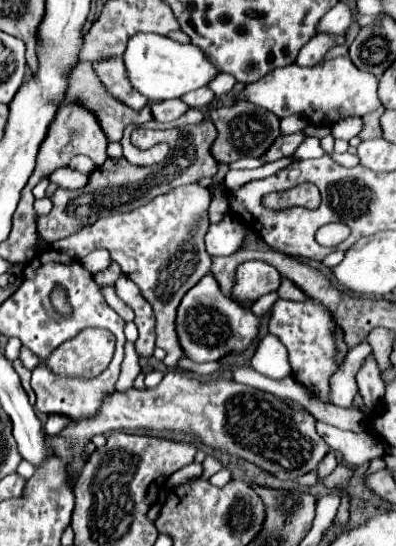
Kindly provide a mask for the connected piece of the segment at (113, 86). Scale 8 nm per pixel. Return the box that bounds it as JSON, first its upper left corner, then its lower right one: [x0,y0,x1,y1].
[93,57,147,111]

